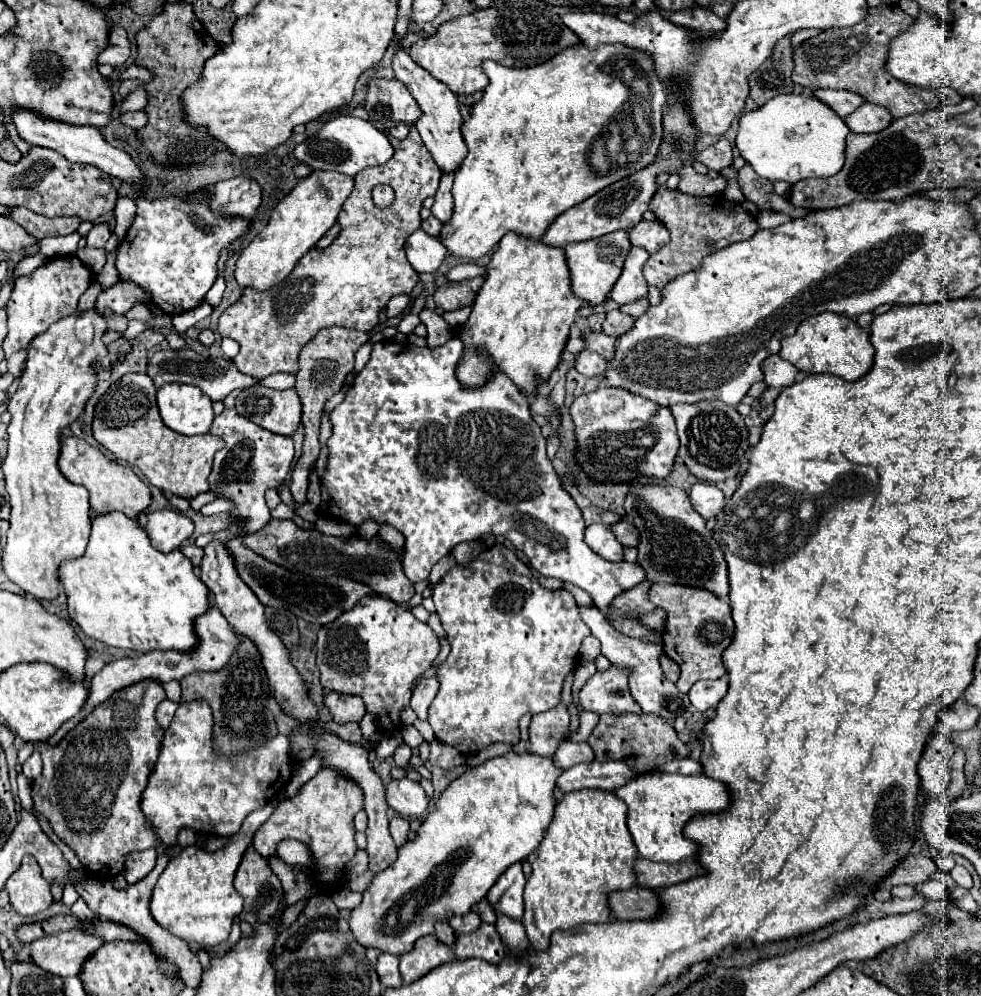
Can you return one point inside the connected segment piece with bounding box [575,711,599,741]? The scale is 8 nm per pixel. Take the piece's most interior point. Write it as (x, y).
(589, 719)

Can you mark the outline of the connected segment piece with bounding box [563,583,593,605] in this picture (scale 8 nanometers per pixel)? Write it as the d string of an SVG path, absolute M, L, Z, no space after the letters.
M565 583L565 585L563 585L563 589L565 589L565 591L571 591L571 595L575 597L575 601L577 601L579 605L593 605L593 601L591 601L591 595L589 595L587 591L583 591L581 587L577 587L577 585L571 585L571 583Z

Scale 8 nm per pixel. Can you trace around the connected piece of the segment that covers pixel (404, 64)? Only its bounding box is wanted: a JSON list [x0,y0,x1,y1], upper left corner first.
[393,51,467,171]

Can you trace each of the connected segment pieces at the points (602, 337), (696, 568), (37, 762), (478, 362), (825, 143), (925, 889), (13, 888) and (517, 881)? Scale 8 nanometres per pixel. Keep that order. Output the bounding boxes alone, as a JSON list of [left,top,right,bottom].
[[583,333,615,361],[625,485,727,601],[23,745,41,781],[455,233,583,397],[735,95,849,183],[917,879,951,900],[5,855,53,915],[487,865,525,921]]

